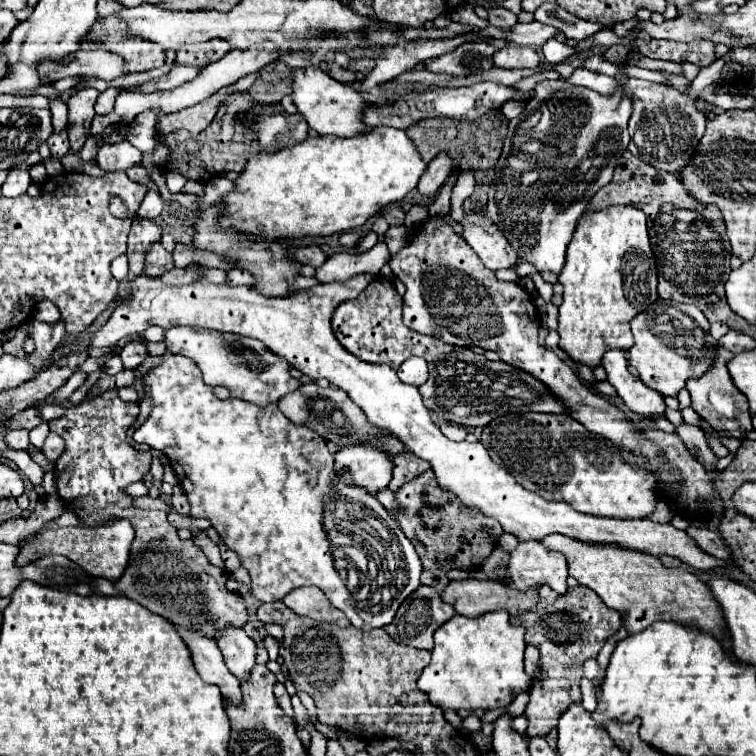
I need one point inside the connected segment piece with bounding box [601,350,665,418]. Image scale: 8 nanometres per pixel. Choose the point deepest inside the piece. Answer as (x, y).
(639, 398)

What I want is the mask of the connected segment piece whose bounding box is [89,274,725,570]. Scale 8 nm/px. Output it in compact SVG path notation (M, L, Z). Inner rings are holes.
M141 274L139 278L131 280L131 292L129 296L117 300L115 310L111 314L111 318L95 332L91 332L91 348L109 348L115 346L125 334L133 334L133 332L145 332L147 326L157 324L161 328L173 328L173 326L199 326L199 328L211 328L211 330L219 330L219 332L233 332L233 334L241 334L241 336L249 336L249 338L257 338L261 340L273 354L285 358L289 362L289 366L301 370L303 374L307 374L309 378L327 378L333 386L341 388L347 392L347 396L365 412L367 420L375 426L379 426L381 430L389 432L391 436L395 436L399 442L403 442L403 446L415 454L421 460L427 460L431 464L431 470L435 472L437 484L441 490L445 492L453 492L461 504L465 508L471 510L479 510L489 518L495 518L505 532L515 534L519 540L541 540L547 534L553 532L561 532L565 536L583 540L583 542L595 542L595 544L621 544L625 548L633 548L633 550L641 550L641 552L649 552L653 556L675 556L679 560L683 560L685 564L697 568L697 570L711 570L717 566L723 566L723 560L717 560L709 554L705 554L701 548L697 548L697 544L689 538L689 534L685 530L677 530L673 524L657 524L649 518L643 520L621 520L621 518L601 518L601 516L589 516L589 514L581 514L577 510L573 510L567 502L549 502L545 498L541 498L539 494L533 494L529 490L525 490L521 484L515 482L515 478L503 470L499 464L495 464L489 456L489 452L485 450L485 446L481 442L451 442L443 436L443 432L439 430L439 426L431 420L431 412L425 408L423 398L419 394L419 390L415 386L409 386L405 382L399 380L397 372L385 364L369 364L359 360L357 356L353 356L351 352L347 352L335 338L333 330L331 330L331 314L333 314L333 306L337 306L341 300L351 300L357 298L367 286L369 282L373 282L375 274L357 274L345 282L331 282L331 284L317 284L311 290L299 290L291 296L285 298L265 298L263 294L259 294L255 288L251 286L229 286L229 284L187 284L187 286L163 286L157 278L149 278L145 274Z

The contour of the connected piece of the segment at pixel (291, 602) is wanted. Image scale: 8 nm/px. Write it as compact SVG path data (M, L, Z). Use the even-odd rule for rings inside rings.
M301 586L301 588L293 590L291 594L285 596L283 604L287 608L291 608L293 612L297 612L299 616L307 616L317 622L333 622L339 628L351 626L347 616L341 610L337 610L335 606L331 606L331 602L327 602L323 590L319 590L317 586Z

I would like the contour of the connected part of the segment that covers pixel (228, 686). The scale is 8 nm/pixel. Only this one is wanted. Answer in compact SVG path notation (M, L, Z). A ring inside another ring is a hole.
M175 626L175 628L179 632L179 636L183 638L185 646L189 648L191 660L193 660L199 676L207 684L219 686L223 698L227 698L231 702L241 702L239 680L225 666L225 662L221 658L221 652L217 650L215 640L211 640L207 636L201 636L193 628L183 628L183 626Z

